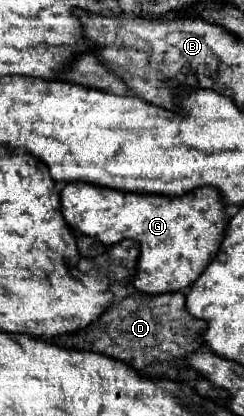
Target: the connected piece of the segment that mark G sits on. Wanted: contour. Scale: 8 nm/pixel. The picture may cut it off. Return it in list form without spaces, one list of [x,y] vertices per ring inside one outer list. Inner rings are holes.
[[[69,183],[61,191],[61,213],[71,229],[95,237],[103,245],[115,245],[123,239],[137,241],[141,253],[133,283],[139,291],[153,295],[189,287],[217,253],[227,223],[221,197],[211,187],[201,187],[181,197],[163,197],[127,195],[125,191],[91,187],[87,183]]]

